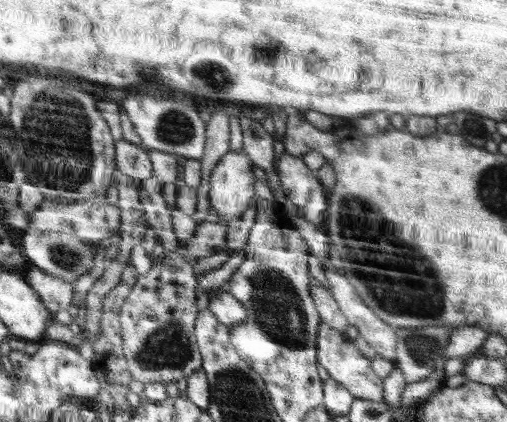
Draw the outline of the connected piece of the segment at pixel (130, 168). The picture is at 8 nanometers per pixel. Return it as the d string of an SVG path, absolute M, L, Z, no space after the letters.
M118 140L116 144L117 170L125 176L145 180L152 176L152 164L143 146Z

